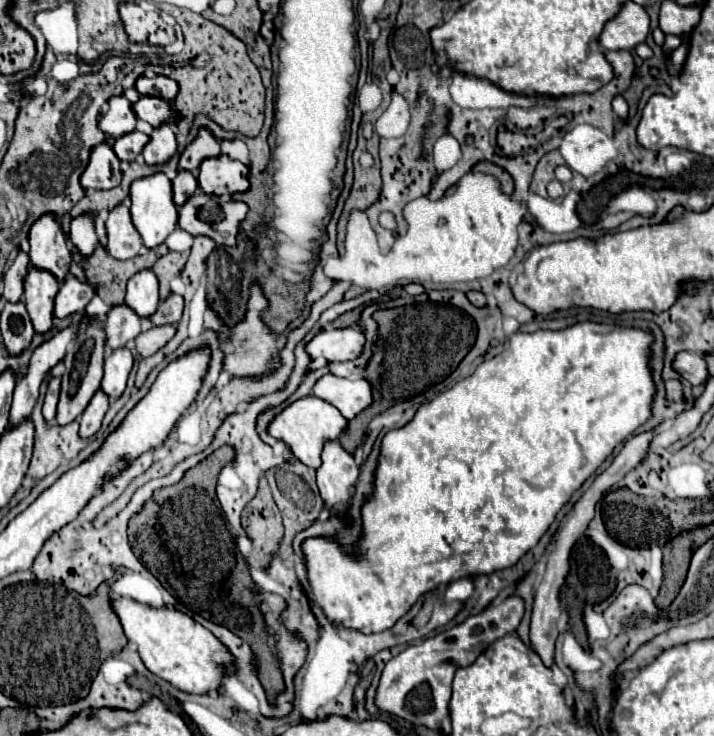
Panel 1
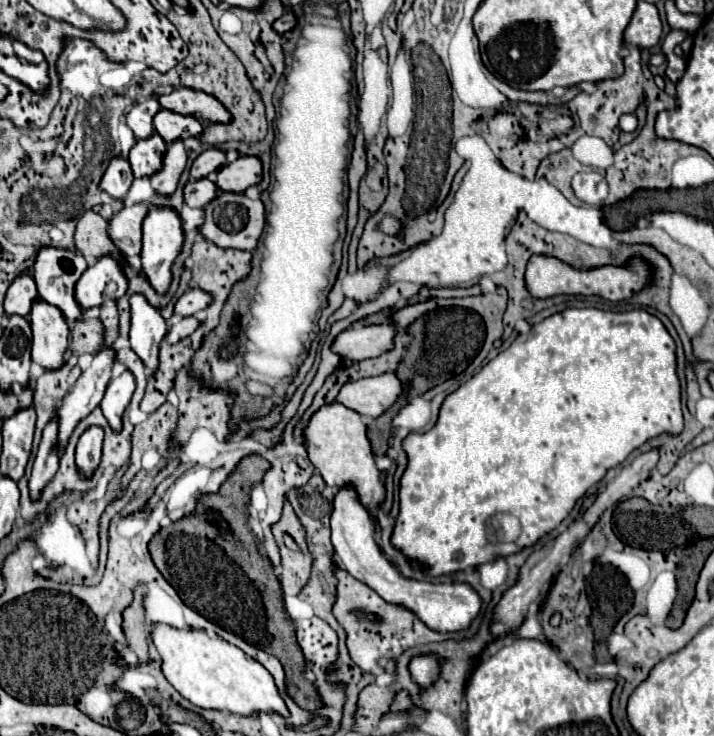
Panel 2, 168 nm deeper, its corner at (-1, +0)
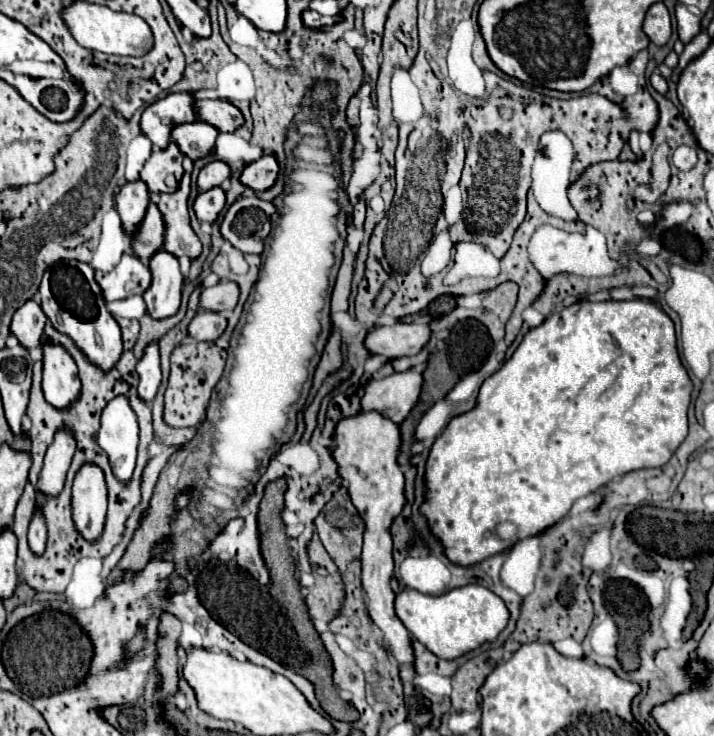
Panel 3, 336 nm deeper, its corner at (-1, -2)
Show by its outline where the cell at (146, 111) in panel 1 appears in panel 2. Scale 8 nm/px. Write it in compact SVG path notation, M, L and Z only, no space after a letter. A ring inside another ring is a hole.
M160 109L154 115L154 129L168 143L174 139L186 139L186 137L200 135L202 123L196 117L172 113L170 109Z

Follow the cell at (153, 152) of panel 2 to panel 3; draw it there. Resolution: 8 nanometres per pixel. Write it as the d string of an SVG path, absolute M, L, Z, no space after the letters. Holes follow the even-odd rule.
M172 141L168 145L168 149L152 153L152 157L146 161L140 177L152 193L164 193L164 191L168 191L168 187L164 183L166 175L174 175L174 177L182 179L182 175L184 175L182 161L184 161L184 155L180 153L178 145Z

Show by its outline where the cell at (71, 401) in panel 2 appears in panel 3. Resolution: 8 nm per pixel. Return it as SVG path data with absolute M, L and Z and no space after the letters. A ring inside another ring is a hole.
M58 431L54 443L46 451L44 467L36 483L38 493L46 497L56 497L62 491L64 481L66 481L66 471L70 467L74 451L76 451L74 435L70 431Z

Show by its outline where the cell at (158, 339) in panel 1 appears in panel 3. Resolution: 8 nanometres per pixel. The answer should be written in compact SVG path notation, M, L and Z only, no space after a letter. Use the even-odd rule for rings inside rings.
M198 311L198 315L192 319L188 331L190 337L198 341L214 341L226 331L226 317L216 311Z

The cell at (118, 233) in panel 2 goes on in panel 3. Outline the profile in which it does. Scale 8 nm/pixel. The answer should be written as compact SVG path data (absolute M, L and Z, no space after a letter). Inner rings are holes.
M150 203L148 215L144 217L144 223L140 225L140 235L132 239L132 247L136 255L144 259L144 263L148 263L152 255L164 247L164 233L166 233L166 225L164 225L162 213L156 203Z

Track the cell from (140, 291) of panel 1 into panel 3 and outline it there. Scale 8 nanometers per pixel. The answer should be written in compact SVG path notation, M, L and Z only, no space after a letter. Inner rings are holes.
M152 343L146 347L146 355L138 361L136 367L138 373L138 397L150 405L152 399L156 397L156 391L160 387L160 355L158 355L158 345Z

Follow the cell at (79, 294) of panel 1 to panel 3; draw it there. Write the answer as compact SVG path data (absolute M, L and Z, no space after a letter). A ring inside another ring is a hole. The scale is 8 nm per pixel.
M124 253L120 263L110 273L96 271L96 281L104 291L104 299L116 301L132 295L142 295L152 283L152 273L150 267L136 255Z

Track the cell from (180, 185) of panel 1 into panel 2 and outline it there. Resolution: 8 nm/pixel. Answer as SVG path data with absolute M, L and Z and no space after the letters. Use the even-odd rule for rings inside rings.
M208 179L188 181L184 185L184 203L188 207L204 207L212 197L216 197L216 185Z

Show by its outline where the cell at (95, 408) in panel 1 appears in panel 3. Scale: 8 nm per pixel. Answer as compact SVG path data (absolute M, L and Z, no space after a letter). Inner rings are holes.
M86 463L74 479L72 485L72 519L80 537L88 543L96 543L104 533L106 521L106 483L102 471Z

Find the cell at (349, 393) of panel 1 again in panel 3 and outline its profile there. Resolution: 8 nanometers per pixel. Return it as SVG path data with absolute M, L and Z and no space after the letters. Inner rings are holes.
M420 367L372 381L362 397L362 411L378 411L394 423L402 423L418 403L422 385L424 377Z

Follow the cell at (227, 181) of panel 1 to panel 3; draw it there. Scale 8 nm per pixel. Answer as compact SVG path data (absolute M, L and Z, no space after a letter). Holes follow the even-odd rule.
M262 155L258 161L244 167L240 181L254 191L264 191L276 183L278 171L280 171L280 165L278 165L276 157L274 155Z

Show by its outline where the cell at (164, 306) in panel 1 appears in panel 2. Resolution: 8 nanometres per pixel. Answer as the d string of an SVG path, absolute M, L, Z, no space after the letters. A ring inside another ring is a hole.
M188 289L176 303L174 303L174 315L182 315L182 317L190 317L196 311L202 311L208 307L208 301L212 301L212 297L208 297L208 293L204 293L202 289Z

